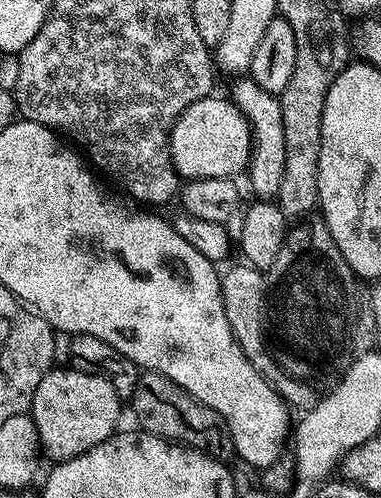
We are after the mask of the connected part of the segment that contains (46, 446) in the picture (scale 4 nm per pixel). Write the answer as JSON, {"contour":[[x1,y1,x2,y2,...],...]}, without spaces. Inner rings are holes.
{"contour":[[52,367,45,379,37,383,29,415,37,427,42,452,58,463,73,459,115,436,120,428,119,405,121,398,109,379,80,369]]}

